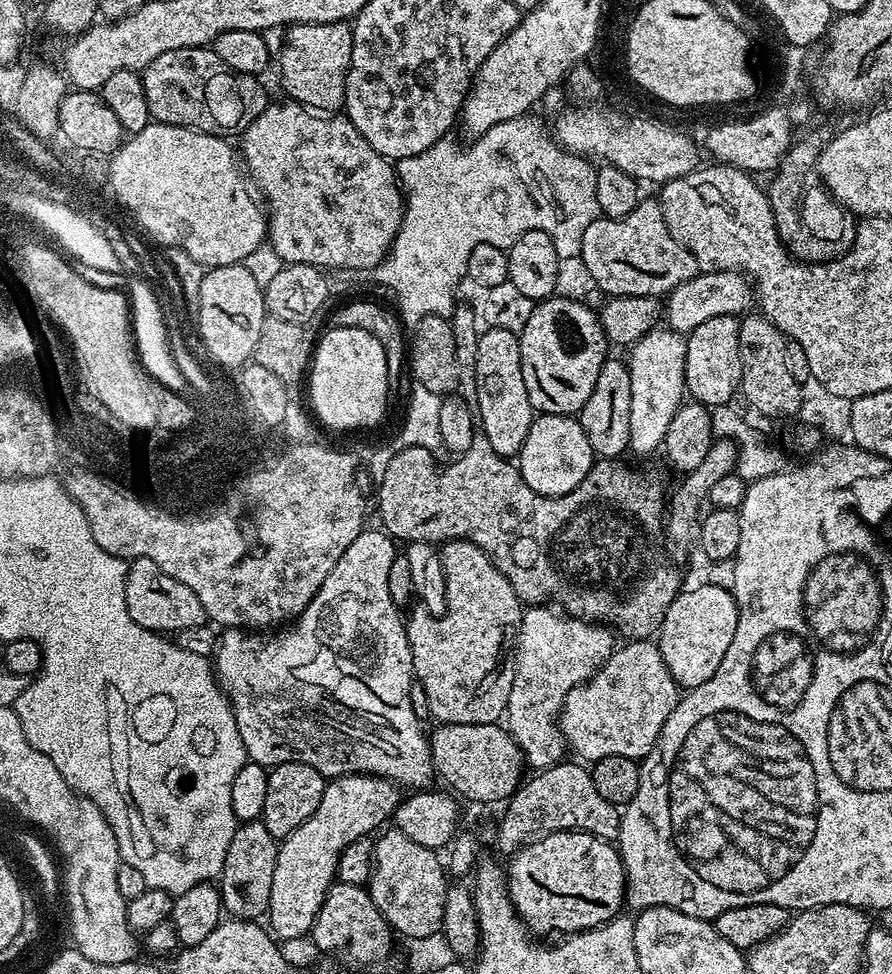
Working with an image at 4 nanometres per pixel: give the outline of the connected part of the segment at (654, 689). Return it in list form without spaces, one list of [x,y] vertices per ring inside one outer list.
[[[636,638],[628,642],[625,648],[617,647],[611,658],[596,669],[595,676],[568,691],[560,711],[560,732],[564,736],[565,745],[571,751],[573,748],[581,756],[577,756],[581,761],[595,762],[608,755],[621,755],[623,758],[640,762],[656,745],[658,734],[666,718],[670,718],[681,695],[675,678],[670,674],[670,670],[666,670],[666,662],[662,662],[659,643],[648,638]]]

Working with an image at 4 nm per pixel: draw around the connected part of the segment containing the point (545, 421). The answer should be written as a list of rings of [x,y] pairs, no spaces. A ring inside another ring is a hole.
[[[562,414],[537,415],[526,434],[526,442],[522,442],[518,457],[518,467],[526,486],[543,496],[570,494],[570,490],[586,478],[593,463],[594,453],[590,438],[586,438],[586,430],[582,430],[576,416]]]

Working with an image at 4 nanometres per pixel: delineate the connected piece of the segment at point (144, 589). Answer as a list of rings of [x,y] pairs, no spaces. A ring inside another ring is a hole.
[[[138,558],[129,563],[124,583],[124,597],[130,618],[134,618],[138,626],[148,628],[152,632],[175,634],[183,628],[205,623],[206,620],[202,602],[198,602],[198,594],[194,594],[190,586],[160,571],[150,558]]]

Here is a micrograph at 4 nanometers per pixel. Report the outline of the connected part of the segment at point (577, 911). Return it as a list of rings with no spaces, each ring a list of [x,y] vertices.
[[[549,832],[548,835],[517,848],[509,860],[512,861],[506,864],[508,896],[512,899],[521,922],[528,927],[529,933],[537,937],[548,938],[544,936],[550,935],[552,931],[571,934],[597,928],[607,920],[621,915],[625,907],[626,877],[620,853],[609,841],[591,836],[589,832]]]

